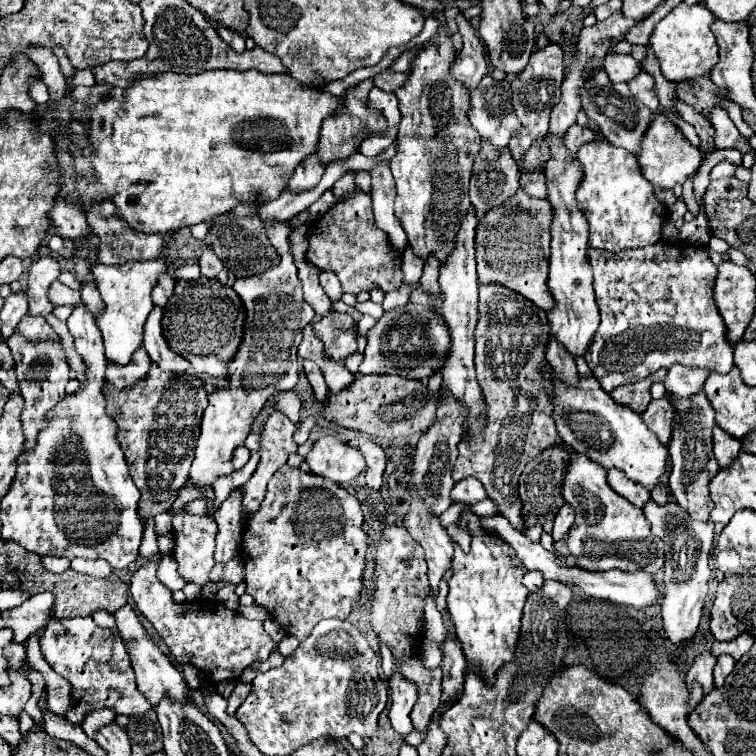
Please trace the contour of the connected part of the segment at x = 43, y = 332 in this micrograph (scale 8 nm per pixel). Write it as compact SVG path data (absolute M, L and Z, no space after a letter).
M26 313L22 323L16 327L16 331L28 335L28 339L48 339L48 335L54 335L52 327L46 323L46 319L40 315Z

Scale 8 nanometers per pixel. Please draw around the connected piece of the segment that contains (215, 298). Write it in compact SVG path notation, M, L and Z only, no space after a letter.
M216 279L176 281L176 305L172 295L162 319L164 339L168 347L188 359L194 371L210 373L212 377L226 377L226 367L242 339L242 325L244 305L240 303L240 297Z

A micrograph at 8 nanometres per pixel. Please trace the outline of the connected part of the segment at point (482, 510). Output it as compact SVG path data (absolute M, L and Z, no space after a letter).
M484 499L476 505L470 505L470 511L478 517L488 517L488 515L496 515L496 505L490 499Z

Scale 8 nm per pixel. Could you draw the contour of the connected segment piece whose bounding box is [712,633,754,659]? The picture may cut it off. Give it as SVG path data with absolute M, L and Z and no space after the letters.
M742 633L742 635L738 635L736 639L732 639L732 641L728 641L728 643L714 643L714 645L712 645L712 653L714 653L716 657L722 655L722 653L728 653L728 655L732 655L734 659L740 659L740 657L752 647L752 643L754 643L754 635Z

